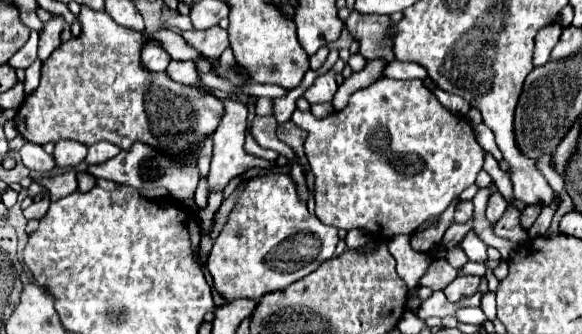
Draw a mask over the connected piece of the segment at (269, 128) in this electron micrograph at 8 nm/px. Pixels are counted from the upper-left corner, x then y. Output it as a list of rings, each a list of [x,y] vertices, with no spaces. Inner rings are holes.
[[[264,116],[264,118],[254,118],[252,126],[250,126],[250,132],[252,136],[256,138],[256,142],[262,146],[262,148],[270,148],[270,150],[276,150],[278,154],[286,156],[288,158],[288,164],[291,166],[295,157],[295,153],[290,148],[286,146],[284,142],[280,142],[276,138],[276,118],[274,116]]]

